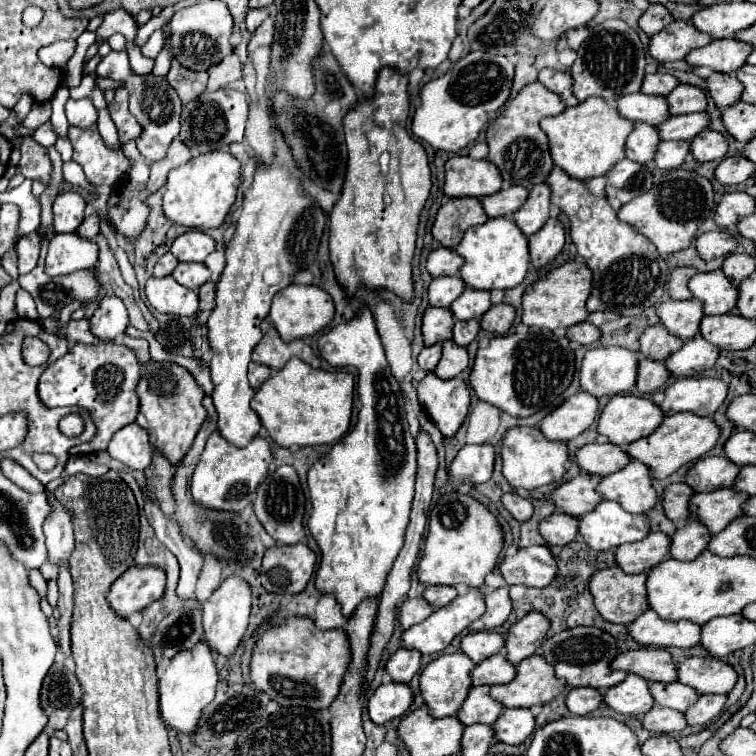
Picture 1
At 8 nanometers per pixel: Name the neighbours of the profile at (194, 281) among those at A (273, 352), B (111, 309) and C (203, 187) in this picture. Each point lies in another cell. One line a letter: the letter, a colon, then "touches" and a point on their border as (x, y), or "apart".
A: apart
B: apart
C: apart

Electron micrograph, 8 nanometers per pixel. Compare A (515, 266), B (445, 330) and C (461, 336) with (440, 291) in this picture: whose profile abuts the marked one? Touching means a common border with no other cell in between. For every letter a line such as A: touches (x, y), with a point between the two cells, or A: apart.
A: touches (462, 280)
B: touches (439, 306)
C: apart

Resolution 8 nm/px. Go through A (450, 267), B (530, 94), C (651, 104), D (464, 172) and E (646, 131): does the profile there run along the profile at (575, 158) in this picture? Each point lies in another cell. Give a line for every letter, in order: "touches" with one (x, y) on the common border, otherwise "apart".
A: apart
B: touches (545, 133)
C: touches (620, 114)
D: apart
E: touches (626, 138)

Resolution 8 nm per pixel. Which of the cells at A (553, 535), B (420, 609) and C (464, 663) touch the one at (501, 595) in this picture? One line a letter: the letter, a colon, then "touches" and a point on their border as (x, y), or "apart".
A: apart
B: apart
C: apart

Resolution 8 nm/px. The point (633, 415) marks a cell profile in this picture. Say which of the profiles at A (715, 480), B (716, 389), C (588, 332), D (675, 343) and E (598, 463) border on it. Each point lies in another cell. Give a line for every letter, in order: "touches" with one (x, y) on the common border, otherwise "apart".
A: apart
B: touches (661, 410)
C: apart
D: apart
E: touches (616, 444)

